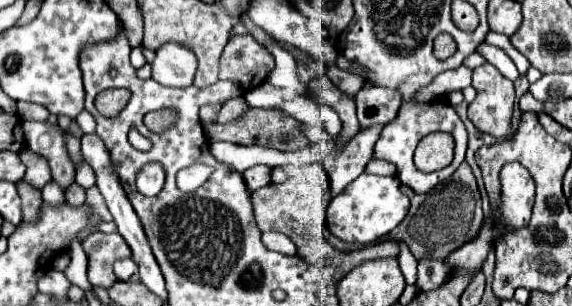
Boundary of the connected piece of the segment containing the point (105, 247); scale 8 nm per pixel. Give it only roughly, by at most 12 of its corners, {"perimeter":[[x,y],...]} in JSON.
{"perimeter":[[93,232],[81,242],[93,286],[117,282],[113,262],[129,258],[121,234]]}

